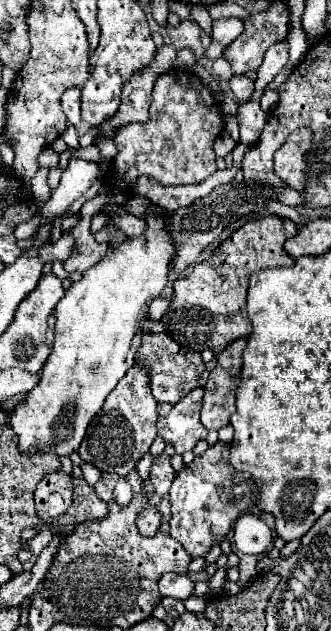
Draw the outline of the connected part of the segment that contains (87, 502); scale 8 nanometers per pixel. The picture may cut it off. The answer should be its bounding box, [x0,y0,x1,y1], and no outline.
[53,478,107,526]

